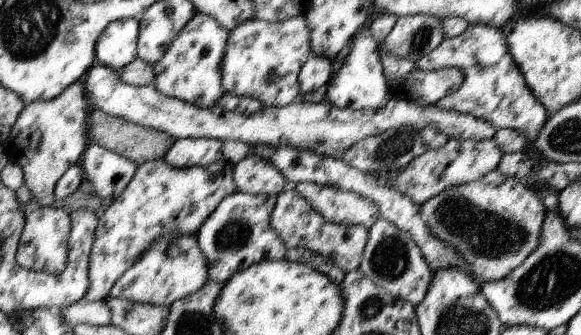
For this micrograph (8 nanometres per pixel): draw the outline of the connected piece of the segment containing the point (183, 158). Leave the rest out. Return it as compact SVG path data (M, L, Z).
M207 138L176 139L163 160L174 168L210 165L222 160L222 143L221 140Z

